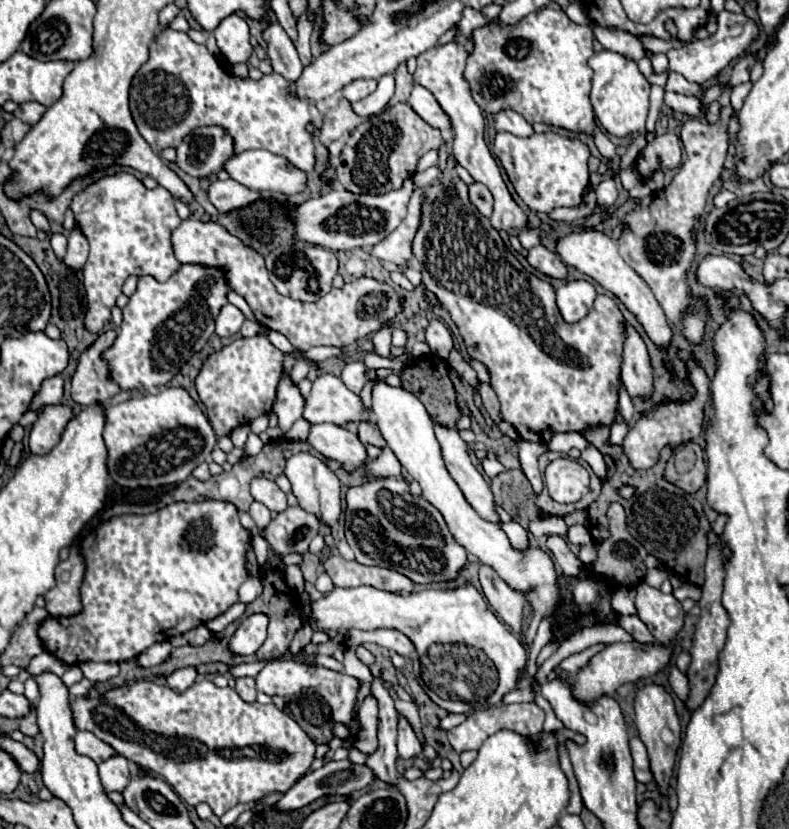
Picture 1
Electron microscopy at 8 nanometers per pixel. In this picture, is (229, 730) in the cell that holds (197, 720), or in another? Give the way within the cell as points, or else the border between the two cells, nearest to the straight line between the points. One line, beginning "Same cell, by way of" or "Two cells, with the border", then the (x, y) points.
Same cell, by way of (212, 731)

